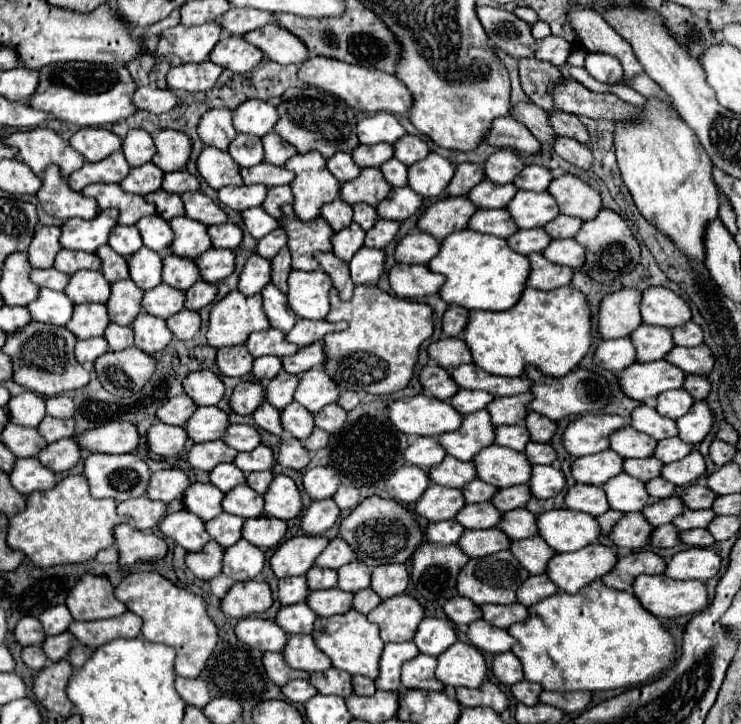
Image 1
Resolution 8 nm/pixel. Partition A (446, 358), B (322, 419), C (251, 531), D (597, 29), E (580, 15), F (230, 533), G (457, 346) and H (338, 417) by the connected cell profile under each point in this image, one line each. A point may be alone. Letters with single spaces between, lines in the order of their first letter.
A G
B H
C
D E
F

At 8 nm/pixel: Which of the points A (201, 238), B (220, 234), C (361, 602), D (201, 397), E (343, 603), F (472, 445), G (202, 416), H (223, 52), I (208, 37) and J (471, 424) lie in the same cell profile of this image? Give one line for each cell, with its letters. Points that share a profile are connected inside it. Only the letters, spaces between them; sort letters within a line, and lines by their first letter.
A
B
C
D
E
F J
G
H
I

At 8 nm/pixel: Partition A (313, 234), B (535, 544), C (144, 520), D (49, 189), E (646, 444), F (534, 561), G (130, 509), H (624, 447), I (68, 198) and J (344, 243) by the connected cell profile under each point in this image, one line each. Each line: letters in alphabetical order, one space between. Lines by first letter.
A
B F
C G
D I
E H
J

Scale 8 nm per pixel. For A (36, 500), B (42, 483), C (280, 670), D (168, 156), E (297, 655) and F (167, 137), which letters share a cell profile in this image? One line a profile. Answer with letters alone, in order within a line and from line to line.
A
B
C
D F
E

